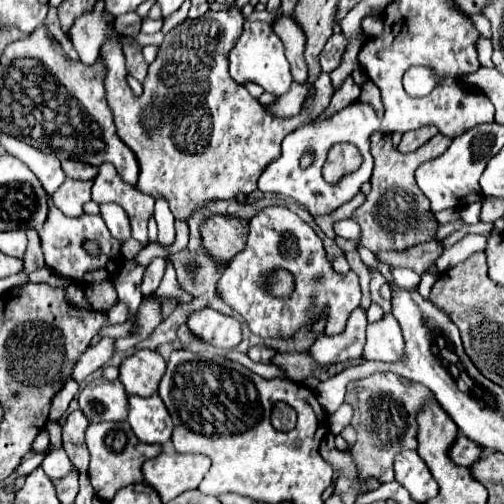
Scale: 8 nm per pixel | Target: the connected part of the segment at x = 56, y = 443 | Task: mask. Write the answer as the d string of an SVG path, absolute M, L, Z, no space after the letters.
M50 422L46 426L47 431L50 435L50 444L47 452L49 450L57 450L57 448L62 447L62 427L58 422Z

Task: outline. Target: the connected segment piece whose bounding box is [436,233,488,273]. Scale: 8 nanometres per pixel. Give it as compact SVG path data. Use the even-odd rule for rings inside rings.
M468 234L448 249L445 249L436 261L440 273L445 272L458 262L466 260L471 254L484 250L488 234Z

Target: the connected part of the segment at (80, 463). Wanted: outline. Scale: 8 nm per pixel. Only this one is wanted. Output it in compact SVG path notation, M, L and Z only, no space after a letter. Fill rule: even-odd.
M75 410L73 414L69 414L63 426L63 448L79 472L87 472L87 466L89 466L89 450L85 446L87 426L89 426L89 420L81 410Z

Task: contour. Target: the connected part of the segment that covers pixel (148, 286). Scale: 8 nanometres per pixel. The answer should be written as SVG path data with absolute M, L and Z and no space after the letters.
M155 258L149 266L147 266L147 272L145 272L145 278L143 278L143 284L141 284L141 292L145 296L149 296L161 282L163 274L165 274L165 268L167 268L167 260L165 258Z

